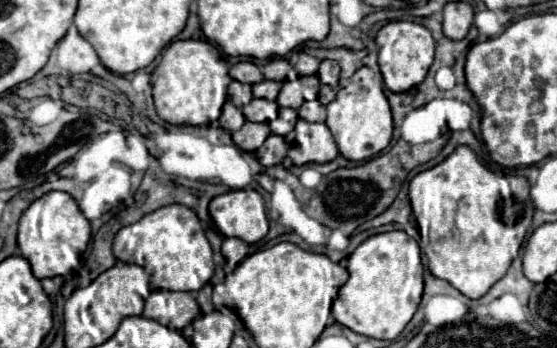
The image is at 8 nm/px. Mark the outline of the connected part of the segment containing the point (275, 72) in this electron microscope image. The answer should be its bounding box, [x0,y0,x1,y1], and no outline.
[262,59,292,83]

